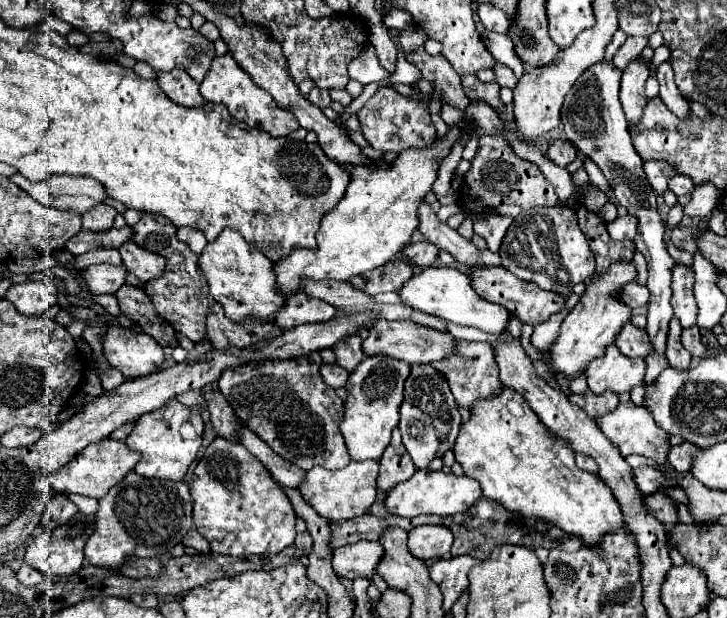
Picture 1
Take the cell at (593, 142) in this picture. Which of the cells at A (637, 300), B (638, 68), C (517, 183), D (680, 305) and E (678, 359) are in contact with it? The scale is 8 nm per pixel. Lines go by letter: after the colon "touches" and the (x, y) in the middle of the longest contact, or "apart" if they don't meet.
A: touches (649, 294)
B: touches (620, 102)
C: apart
D: touches (671, 291)
E: touches (665, 342)

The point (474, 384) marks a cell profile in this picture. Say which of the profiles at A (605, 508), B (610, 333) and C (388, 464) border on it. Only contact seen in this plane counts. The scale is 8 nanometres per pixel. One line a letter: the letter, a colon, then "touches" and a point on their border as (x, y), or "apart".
A: touches (487, 398)
B: apart
C: apart

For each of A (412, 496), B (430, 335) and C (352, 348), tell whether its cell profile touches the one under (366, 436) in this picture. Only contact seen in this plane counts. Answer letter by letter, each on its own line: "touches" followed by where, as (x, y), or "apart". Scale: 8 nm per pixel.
A: apart
B: touches (390, 357)
C: touches (357, 365)

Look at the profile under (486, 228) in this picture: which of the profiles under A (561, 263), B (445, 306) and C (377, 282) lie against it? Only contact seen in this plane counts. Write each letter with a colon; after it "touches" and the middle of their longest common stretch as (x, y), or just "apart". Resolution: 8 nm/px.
A: touches (504, 235)
B: apart
C: apart

